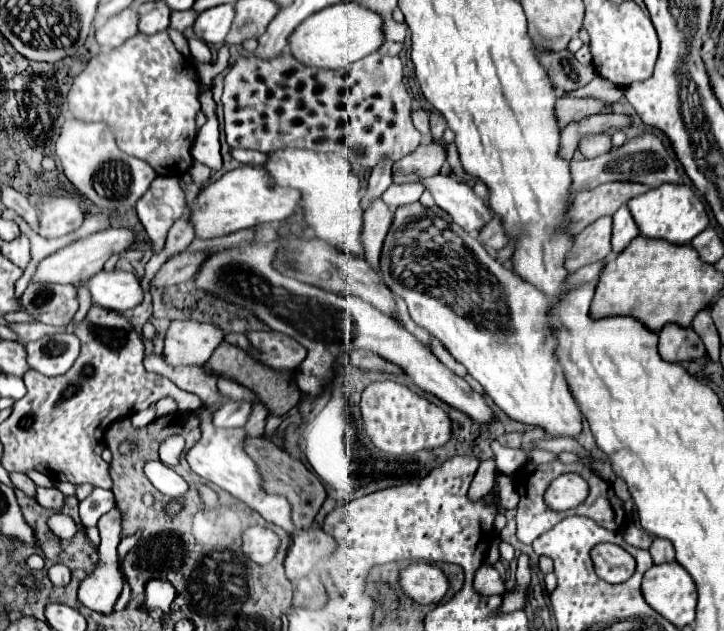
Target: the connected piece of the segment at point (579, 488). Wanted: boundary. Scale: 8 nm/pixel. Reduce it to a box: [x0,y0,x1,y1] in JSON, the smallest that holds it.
[545,473,589,511]

